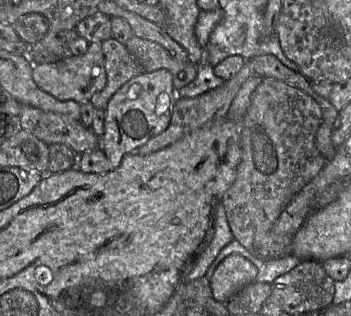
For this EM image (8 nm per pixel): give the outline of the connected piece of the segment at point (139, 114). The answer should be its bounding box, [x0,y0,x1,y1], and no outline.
[101,69,177,170]

